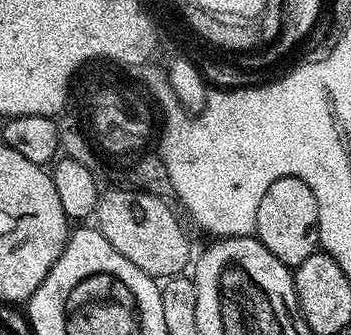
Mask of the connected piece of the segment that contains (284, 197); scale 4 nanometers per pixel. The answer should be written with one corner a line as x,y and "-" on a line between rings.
280,178
271,184
271,188
263,195
263,200
259,203
256,238
271,252
271,256
278,258
284,266
295,268
307,260
307,256
318,253
321,234
317,230
319,224
319,204
315,200
315,192
303,184
303,180
298,178

